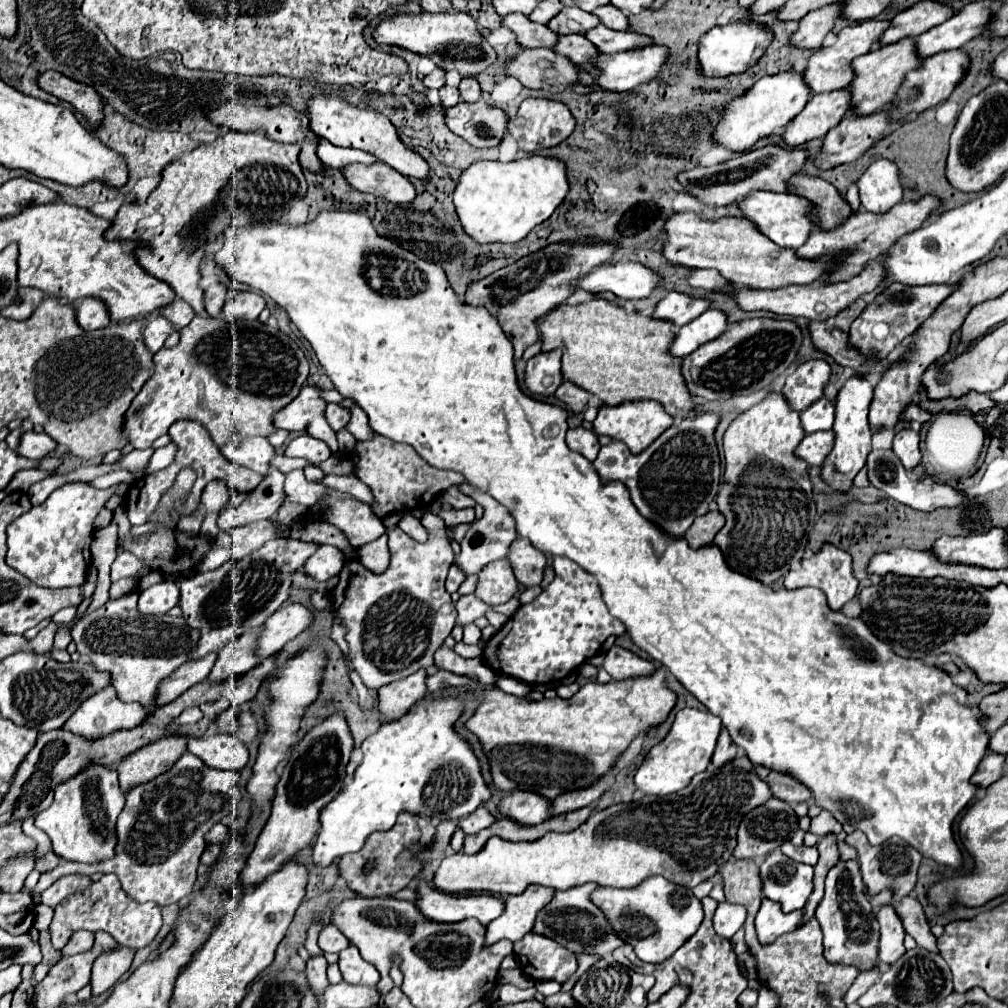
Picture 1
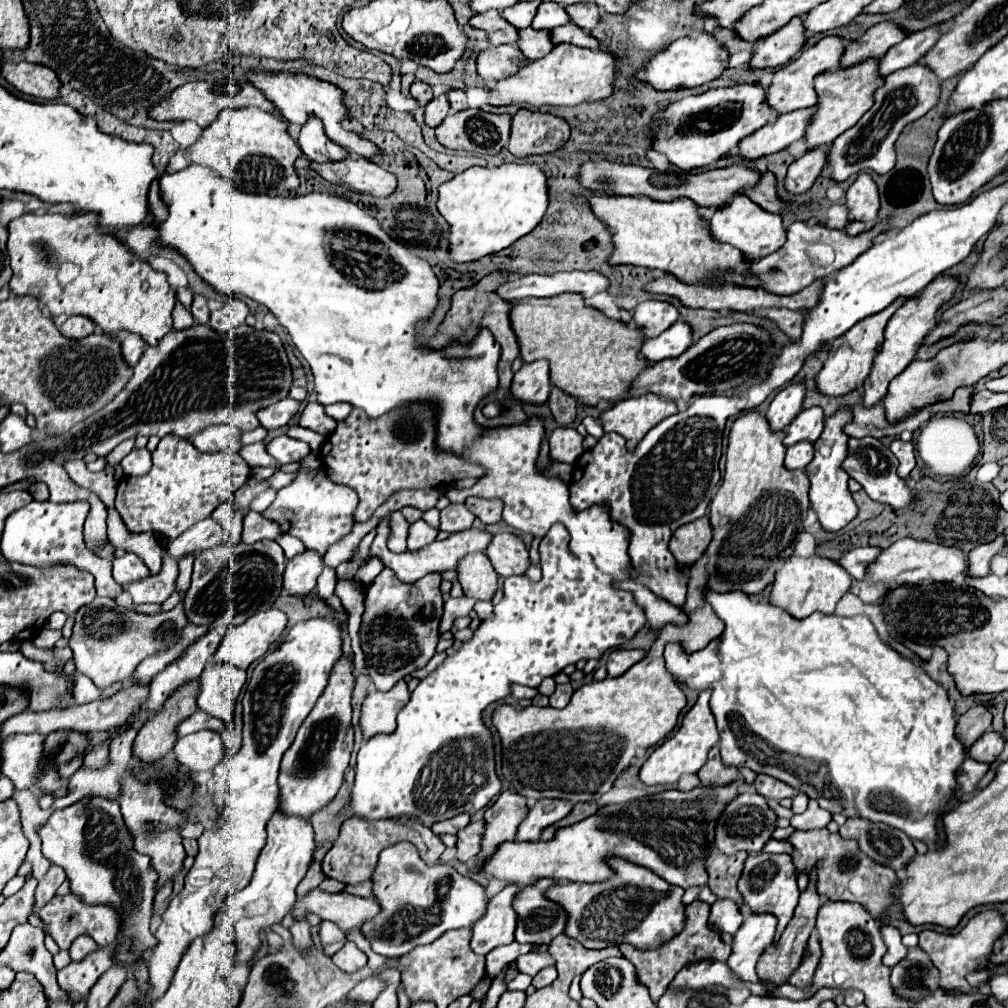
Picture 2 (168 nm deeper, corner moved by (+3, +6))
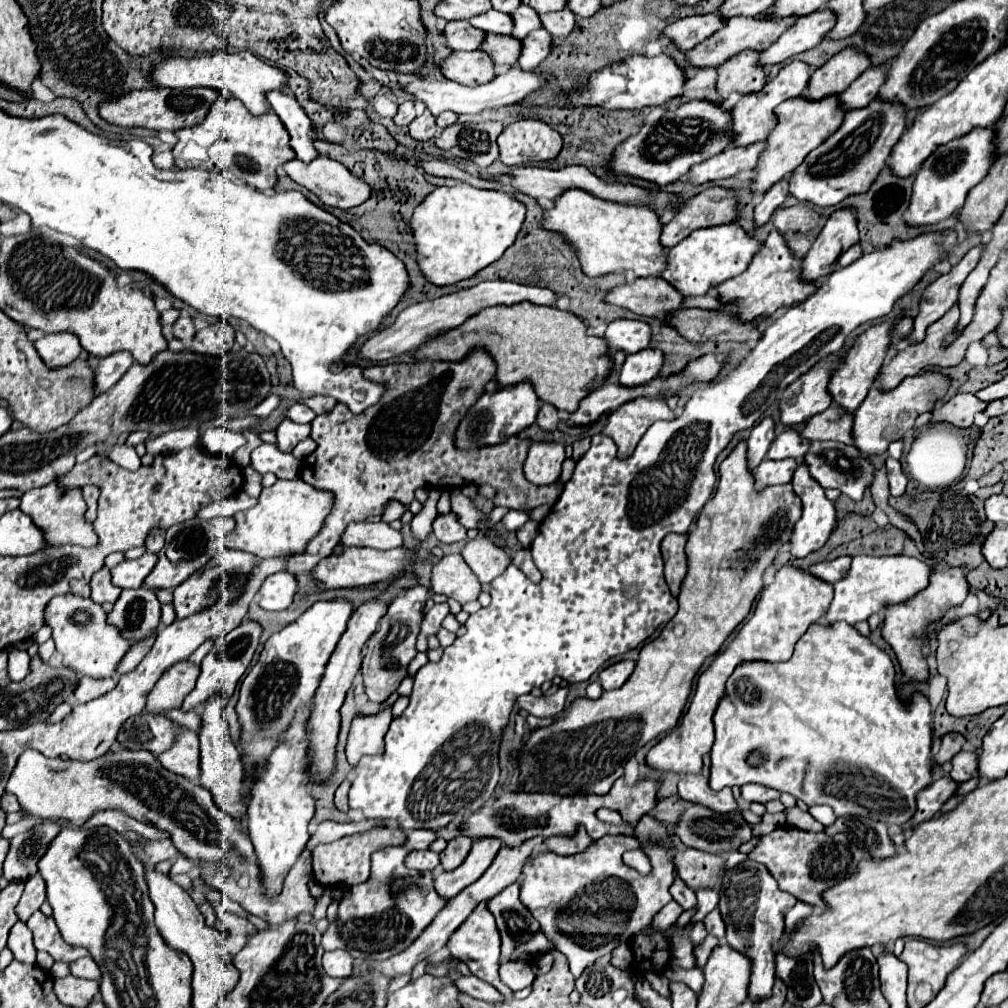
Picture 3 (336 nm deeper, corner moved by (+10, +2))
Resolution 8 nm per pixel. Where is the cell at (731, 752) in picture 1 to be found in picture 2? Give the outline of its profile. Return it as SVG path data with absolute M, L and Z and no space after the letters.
M714 746L710 750L710 756L708 756L708 762L704 764L704 768L700 768L698 772L700 776L700 782L702 784L730 784L738 778L738 770L734 766L726 766L722 764L720 760L720 748Z

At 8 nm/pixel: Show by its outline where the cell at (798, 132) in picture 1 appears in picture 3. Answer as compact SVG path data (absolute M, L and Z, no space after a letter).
M763 142L751 144L747 148L727 148L725 152L695 164L689 174L687 174L687 182L691 182L693 186L701 186L705 182L713 182L713 180L723 180L723 178L731 178L741 170L749 170L757 164L757 156L763 152Z

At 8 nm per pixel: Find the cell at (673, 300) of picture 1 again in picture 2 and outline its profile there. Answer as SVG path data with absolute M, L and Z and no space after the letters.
M648 300L644 304L638 304L634 314L634 322L636 326L644 328L646 338L654 338L662 334L678 318L680 318L680 312L676 310L676 306L662 300Z

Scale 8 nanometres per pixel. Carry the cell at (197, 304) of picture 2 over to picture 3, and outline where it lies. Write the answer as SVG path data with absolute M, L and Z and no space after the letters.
M181 314L177 318L177 322L171 326L171 336L173 338L179 338L183 342L191 340L195 336L195 328L193 328L193 320L187 316L187 314Z

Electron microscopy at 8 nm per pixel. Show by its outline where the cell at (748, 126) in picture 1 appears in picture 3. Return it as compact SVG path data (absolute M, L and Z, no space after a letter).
M685 102L677 110L667 110L657 122L645 124L637 134L621 142L607 164L613 176L627 176L635 180L647 180L657 186L679 180L689 172L693 164L705 162L711 156L723 152L733 142L731 116L711 102Z

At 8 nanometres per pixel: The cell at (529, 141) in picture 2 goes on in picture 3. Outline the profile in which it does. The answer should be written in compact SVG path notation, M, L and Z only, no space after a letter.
M541 120L513 122L501 132L497 144L505 166L553 160L563 148L561 134Z

